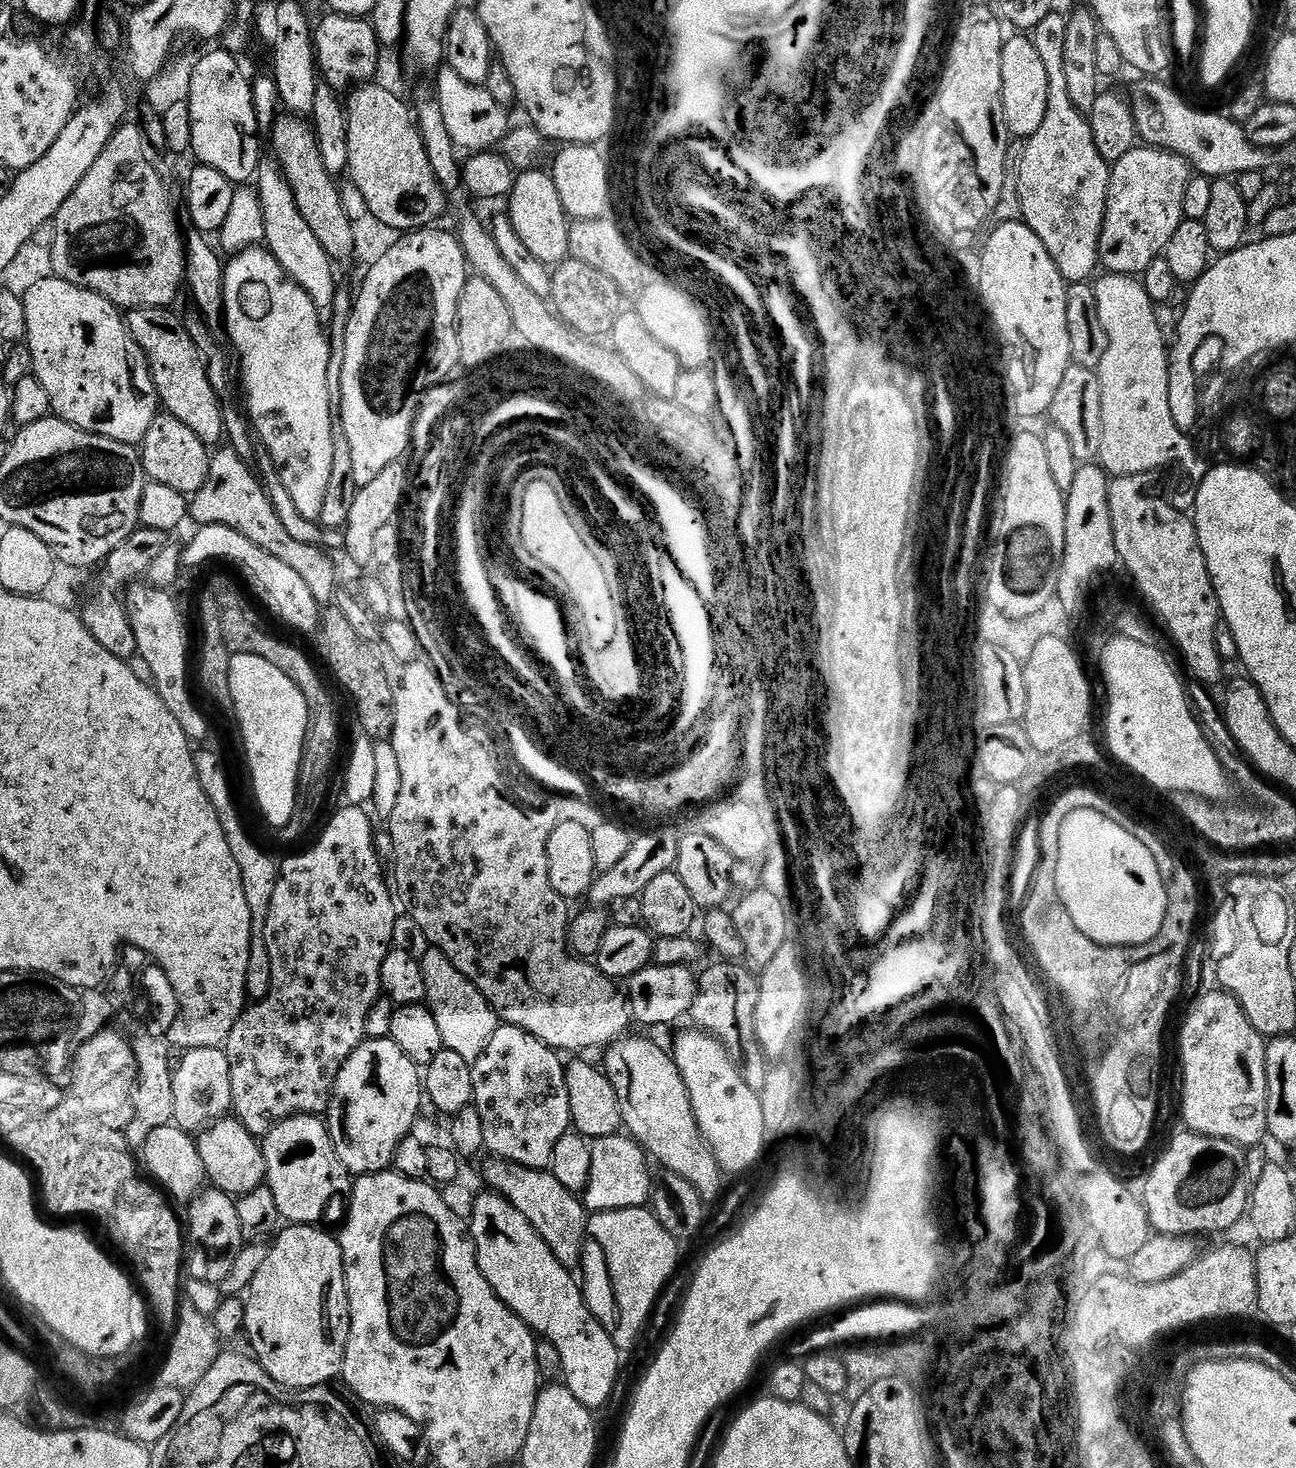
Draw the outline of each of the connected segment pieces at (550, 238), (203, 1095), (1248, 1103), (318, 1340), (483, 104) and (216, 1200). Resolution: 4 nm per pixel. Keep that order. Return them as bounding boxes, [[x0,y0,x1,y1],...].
[[508,169,570,266],[173,1048,232,1134],[1180,992,1268,1149],[243,1224,350,1390],[434,66,510,154],[186,1186,246,1286]]

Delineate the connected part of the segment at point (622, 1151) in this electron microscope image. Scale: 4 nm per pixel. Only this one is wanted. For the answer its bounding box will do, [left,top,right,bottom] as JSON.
[582,1134,654,1213]

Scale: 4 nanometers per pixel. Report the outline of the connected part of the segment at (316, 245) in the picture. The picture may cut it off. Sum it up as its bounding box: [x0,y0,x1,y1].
[254,158,338,312]

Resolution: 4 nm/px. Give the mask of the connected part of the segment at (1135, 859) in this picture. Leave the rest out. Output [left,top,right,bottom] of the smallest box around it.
[1058,810,1168,948]

